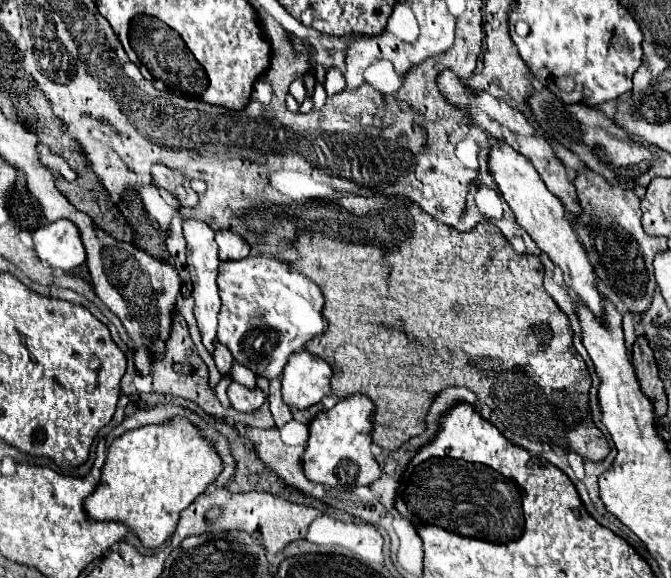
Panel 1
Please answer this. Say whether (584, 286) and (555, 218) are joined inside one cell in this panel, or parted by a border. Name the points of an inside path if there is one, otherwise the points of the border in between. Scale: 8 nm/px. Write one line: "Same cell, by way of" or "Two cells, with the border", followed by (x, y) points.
Same cell, by way of (570, 255)

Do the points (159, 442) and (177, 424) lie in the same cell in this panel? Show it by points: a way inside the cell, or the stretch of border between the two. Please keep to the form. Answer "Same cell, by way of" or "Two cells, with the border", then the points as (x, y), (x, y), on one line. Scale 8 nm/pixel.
Same cell, by way of (174, 438)

